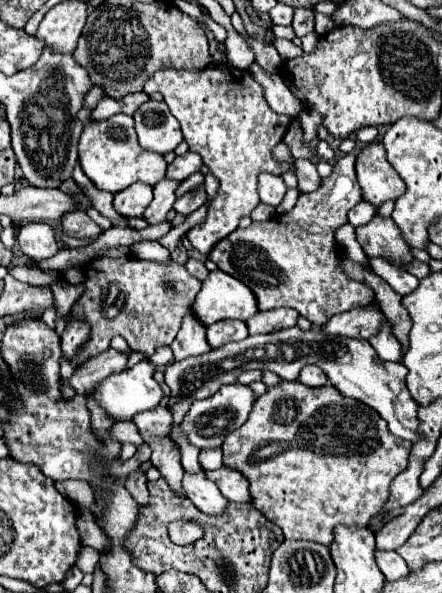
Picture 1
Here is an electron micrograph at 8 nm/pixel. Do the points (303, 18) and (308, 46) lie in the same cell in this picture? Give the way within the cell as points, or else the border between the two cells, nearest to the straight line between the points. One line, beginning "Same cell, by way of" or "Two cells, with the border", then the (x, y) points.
Two cells, with the border (296, 37), (306, 36), (307, 34), (310, 34), (314, 31)

